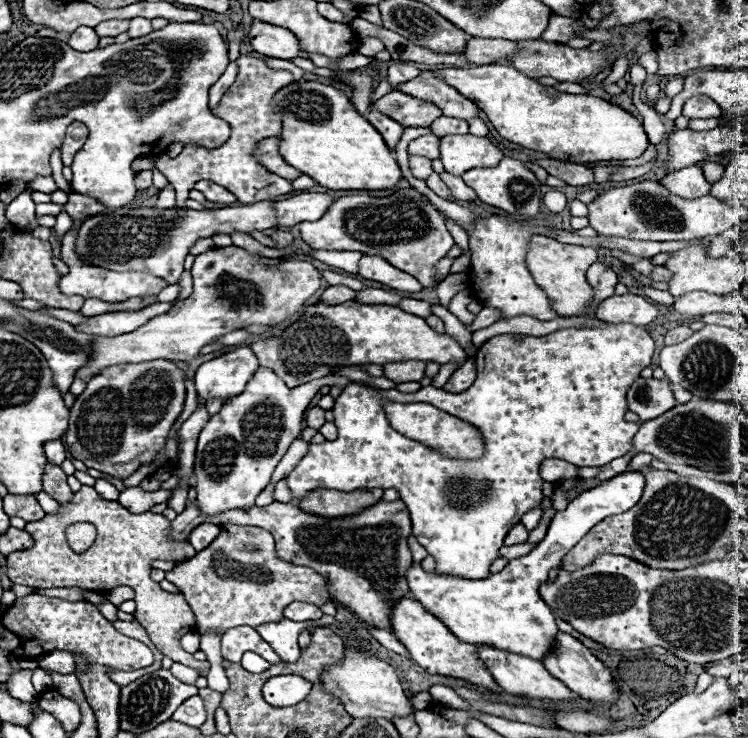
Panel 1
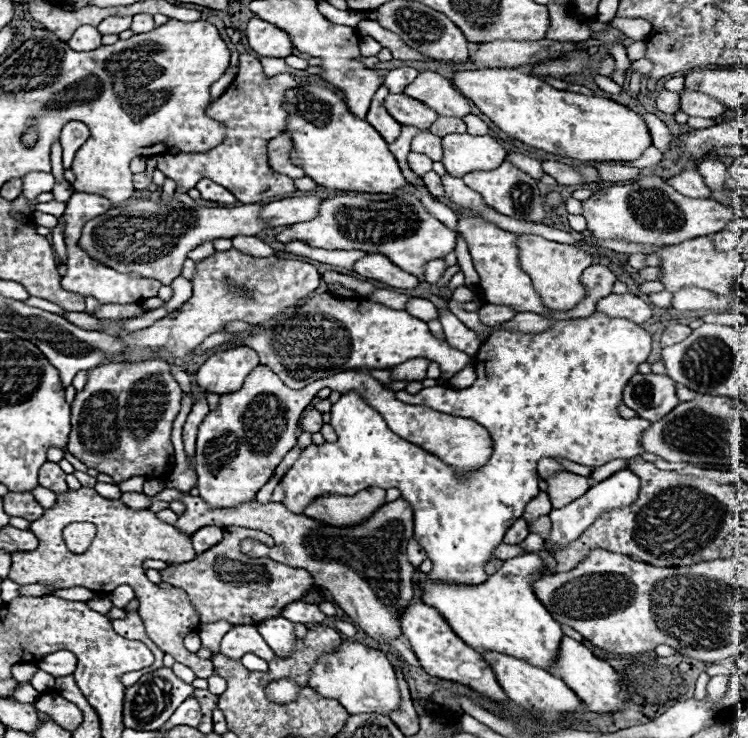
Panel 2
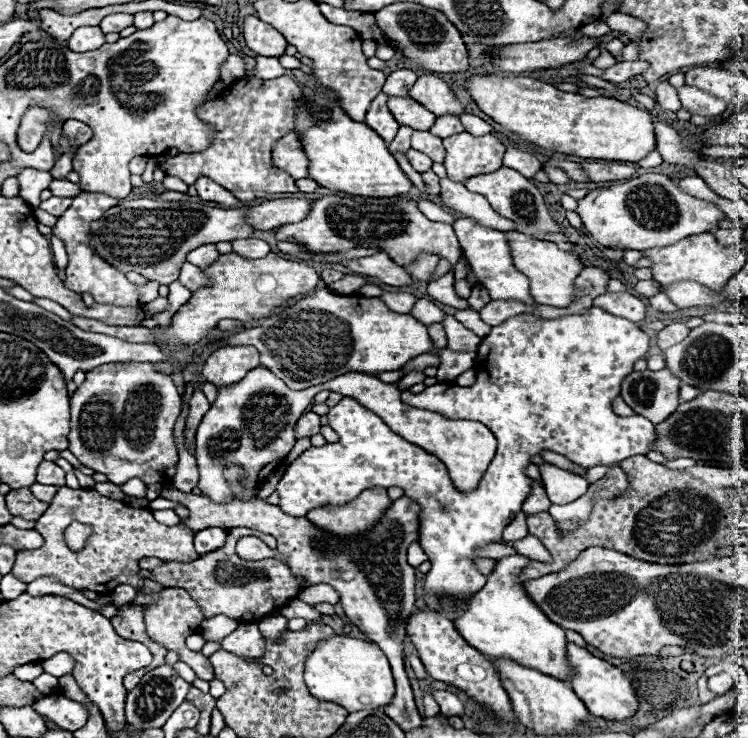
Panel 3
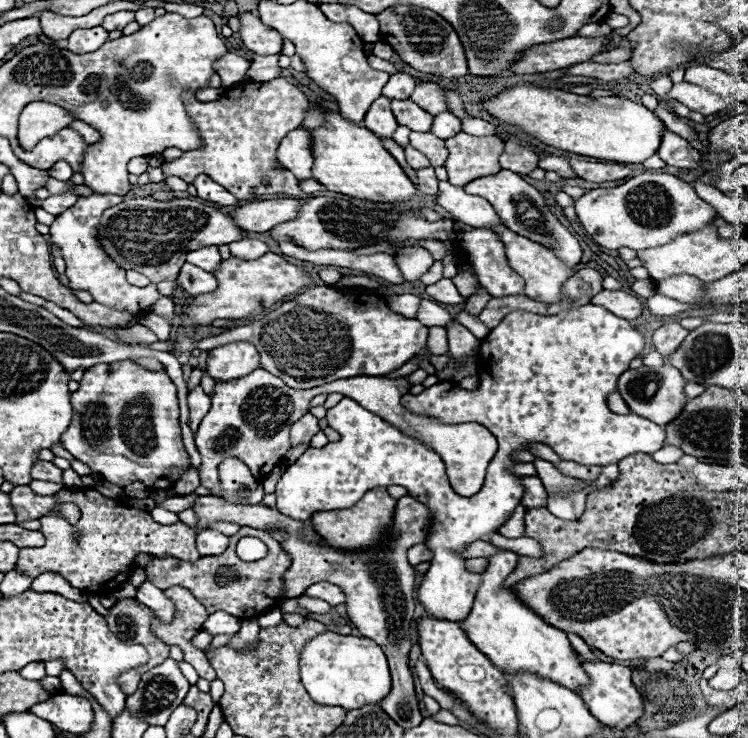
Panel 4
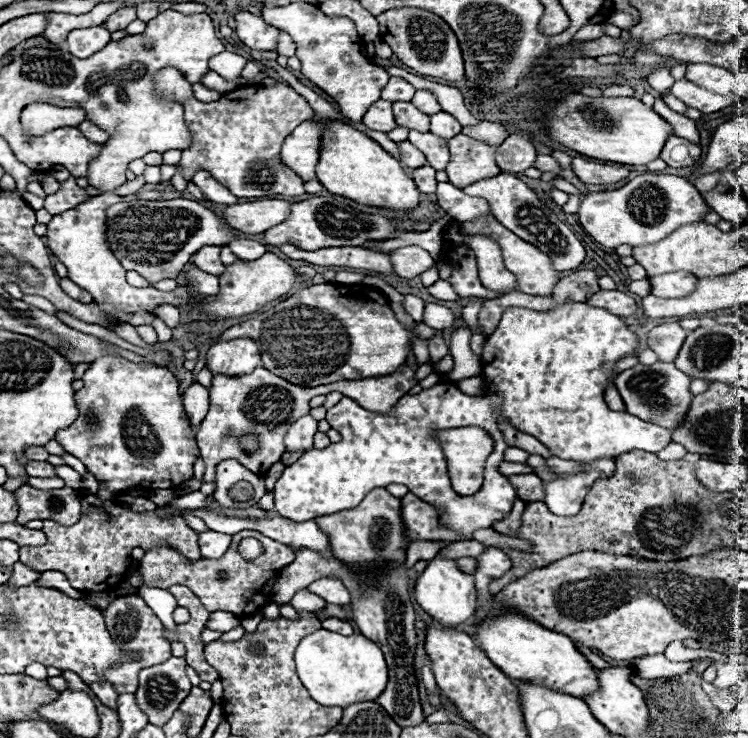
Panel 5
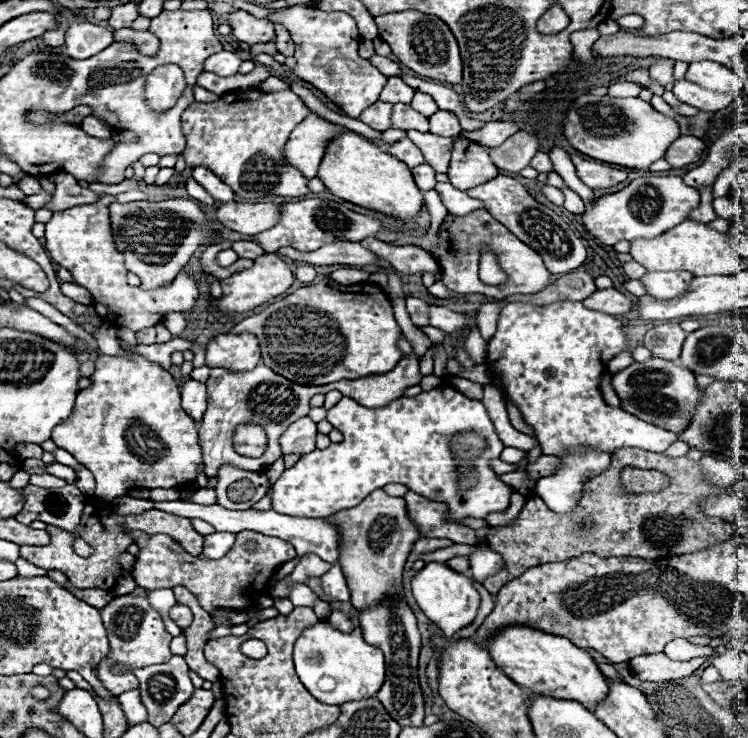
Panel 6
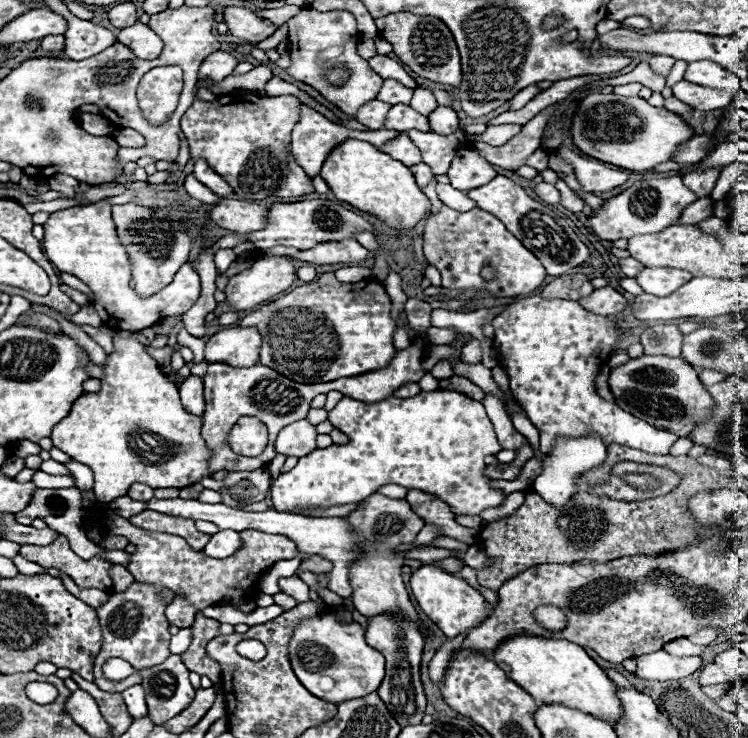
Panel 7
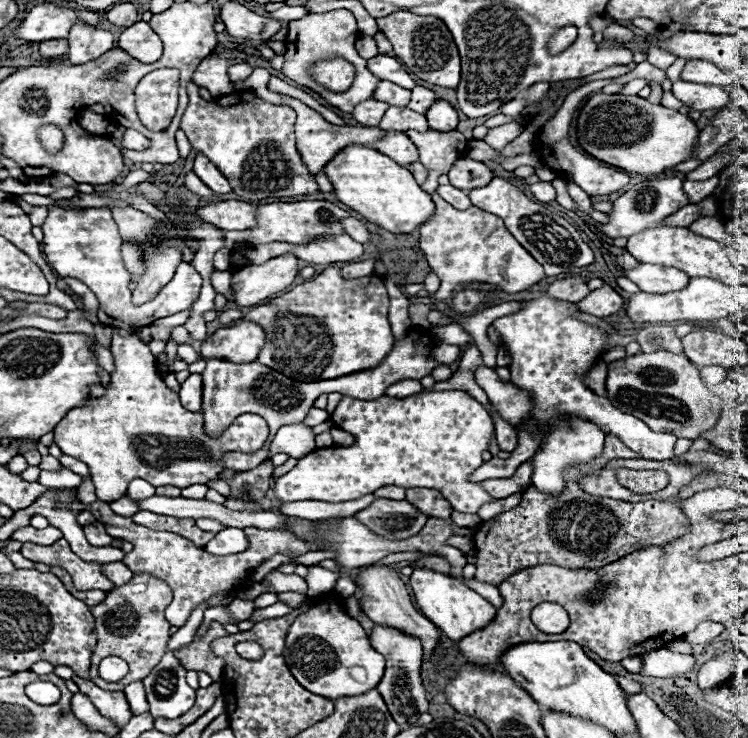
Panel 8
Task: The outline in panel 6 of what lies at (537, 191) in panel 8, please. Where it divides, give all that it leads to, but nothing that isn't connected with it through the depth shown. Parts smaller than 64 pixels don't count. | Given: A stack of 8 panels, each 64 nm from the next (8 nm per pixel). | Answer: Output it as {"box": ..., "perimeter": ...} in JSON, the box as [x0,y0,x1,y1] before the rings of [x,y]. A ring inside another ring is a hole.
{"box":[540,184,564,206],"perimeter":[[[544,184],[544,186],[540,188],[540,192],[542,192],[552,204],[556,204],[556,206],[562,206],[562,204],[564,204],[564,194],[562,194],[558,188]]]}

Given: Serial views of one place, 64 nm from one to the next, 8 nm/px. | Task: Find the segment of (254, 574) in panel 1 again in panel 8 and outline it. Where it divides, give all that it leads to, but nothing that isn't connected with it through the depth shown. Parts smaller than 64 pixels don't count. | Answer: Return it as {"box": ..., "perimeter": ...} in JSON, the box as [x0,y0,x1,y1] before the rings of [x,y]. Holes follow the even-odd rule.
{"box":[70,500,324,626],"perimeter":[[[76,500],[70,508],[76,514],[80,514],[84,510],[92,512],[96,516],[96,520],[106,526],[106,532],[110,536],[132,542],[133,550],[127,553],[122,560],[132,572],[148,572],[148,574],[168,582],[168,586],[174,590],[174,602],[166,608],[166,620],[172,626],[184,626],[190,612],[194,610],[194,606],[198,606],[200,602],[206,602],[216,592],[222,592],[222,590],[238,592],[238,588],[242,588],[250,580],[250,572],[262,560],[270,558],[272,554],[286,554],[290,558],[296,558],[306,552],[324,550],[324,544],[320,544],[316,540],[300,540],[294,532],[288,532],[286,528],[276,528],[276,530],[244,528],[244,532],[250,540],[250,548],[246,552],[232,554],[232,556],[212,556],[210,552],[204,552],[204,548],[196,548],[196,544],[192,544],[188,538],[182,538],[182,536],[178,536],[174,532],[166,532],[166,530],[150,530],[150,528],[134,524],[130,518],[122,518],[122,516],[114,514],[110,510],[110,506],[102,500],[96,500],[92,504],[82,504],[80,500]]]}

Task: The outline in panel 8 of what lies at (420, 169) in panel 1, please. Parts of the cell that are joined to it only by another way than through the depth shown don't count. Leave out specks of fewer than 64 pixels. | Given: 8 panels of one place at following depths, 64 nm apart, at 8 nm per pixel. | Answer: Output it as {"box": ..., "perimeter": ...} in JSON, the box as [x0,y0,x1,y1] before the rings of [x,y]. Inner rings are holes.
{"box":[372,132,418,166],"perimeter":[[[386,132],[386,136],[378,142],[374,142],[372,148],[384,152],[386,156],[390,156],[392,160],[396,160],[402,166],[412,164],[412,162],[418,160],[418,150],[408,140],[408,136],[404,132]]]}

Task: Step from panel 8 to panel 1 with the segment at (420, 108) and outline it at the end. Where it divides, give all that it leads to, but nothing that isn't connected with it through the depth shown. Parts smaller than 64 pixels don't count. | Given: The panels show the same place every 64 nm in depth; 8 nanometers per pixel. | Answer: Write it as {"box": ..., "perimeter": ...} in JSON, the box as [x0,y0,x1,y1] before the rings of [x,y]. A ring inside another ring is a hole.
{"box":[400,72,478,120],"perimeter":[[[420,72],[420,76],[416,76],[414,80],[400,84],[400,90],[420,100],[428,100],[430,104],[436,104],[444,112],[444,116],[460,120],[470,120],[478,116],[476,104],[460,96],[460,92],[456,92],[456,88],[452,88],[450,84],[444,84],[444,80],[436,78],[434,72]]]}

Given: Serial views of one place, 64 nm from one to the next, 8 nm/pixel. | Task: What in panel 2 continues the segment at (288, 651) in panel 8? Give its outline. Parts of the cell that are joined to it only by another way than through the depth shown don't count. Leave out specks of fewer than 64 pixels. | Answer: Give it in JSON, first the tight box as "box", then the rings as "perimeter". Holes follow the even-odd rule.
{"box":[308,640,400,714],"perimeter":[[[342,640],[342,644],[336,650],[326,652],[322,658],[318,658],[316,666],[312,666],[310,670],[308,686],[314,688],[320,696],[338,700],[350,714],[388,714],[400,704],[396,674],[388,658],[380,650],[354,640]]]}

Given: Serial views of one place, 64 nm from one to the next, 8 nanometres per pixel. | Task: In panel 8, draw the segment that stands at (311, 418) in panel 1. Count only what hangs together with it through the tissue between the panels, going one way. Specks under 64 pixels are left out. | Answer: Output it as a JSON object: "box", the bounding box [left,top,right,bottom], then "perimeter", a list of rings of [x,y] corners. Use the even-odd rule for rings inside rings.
{"box":[270,422,316,458],"perimeter":[[[302,422],[292,426],[282,426],[270,444],[270,454],[286,452],[292,458],[304,458],[308,456],[308,452],[314,452],[314,450],[316,450],[314,434]]]}

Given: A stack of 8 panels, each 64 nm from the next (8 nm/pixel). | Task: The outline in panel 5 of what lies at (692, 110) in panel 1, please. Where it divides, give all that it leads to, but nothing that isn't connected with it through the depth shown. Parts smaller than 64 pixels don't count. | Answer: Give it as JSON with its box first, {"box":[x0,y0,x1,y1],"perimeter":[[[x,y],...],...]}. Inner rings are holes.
{"box":[670,78,732,114],"perimeter":[[[686,78],[674,82],[670,92],[676,98],[680,98],[686,106],[700,110],[702,114],[712,114],[712,112],[724,110],[724,108],[728,108],[732,104],[732,98],[724,98],[720,94],[712,94],[712,92],[688,82]]]}

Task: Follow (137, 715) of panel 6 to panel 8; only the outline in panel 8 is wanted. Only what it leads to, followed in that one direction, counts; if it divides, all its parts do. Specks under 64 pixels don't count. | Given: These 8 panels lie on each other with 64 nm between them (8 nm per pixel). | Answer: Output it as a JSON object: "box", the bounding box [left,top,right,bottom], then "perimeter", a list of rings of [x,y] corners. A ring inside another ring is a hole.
{"box":[124,682,148,714],"perimeter":[[[132,682],[124,688],[126,700],[132,708],[132,714],[144,714],[148,712],[148,702],[146,702],[146,694],[144,694],[144,686],[140,682]]]}

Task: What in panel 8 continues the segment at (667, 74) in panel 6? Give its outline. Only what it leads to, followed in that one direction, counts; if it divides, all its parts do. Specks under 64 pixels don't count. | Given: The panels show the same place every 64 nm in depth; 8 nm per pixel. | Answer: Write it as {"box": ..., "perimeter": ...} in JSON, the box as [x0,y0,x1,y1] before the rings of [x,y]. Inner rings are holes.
{"box":[648,44,676,70],"perimeter":[[[654,44],[648,46],[648,62],[650,62],[650,64],[666,70],[674,60],[676,60],[676,56],[672,56],[670,52],[664,52],[662,48],[658,48],[658,46],[654,46]]]}

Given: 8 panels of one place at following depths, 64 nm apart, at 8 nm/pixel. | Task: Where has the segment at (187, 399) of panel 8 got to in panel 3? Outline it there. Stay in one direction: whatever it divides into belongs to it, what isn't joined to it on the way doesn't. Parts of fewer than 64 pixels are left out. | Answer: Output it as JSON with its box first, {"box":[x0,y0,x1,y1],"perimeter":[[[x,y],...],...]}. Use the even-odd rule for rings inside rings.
{"box":[186,388,210,442],"perimeter":[[[200,388],[194,390],[194,394],[192,394],[192,398],[190,398],[190,414],[188,414],[188,418],[186,418],[186,438],[188,438],[190,442],[194,442],[196,428],[198,428],[198,424],[200,424],[200,420],[204,418],[204,414],[208,412],[208,408],[210,408],[210,402],[206,400],[204,392],[202,392]]]}

